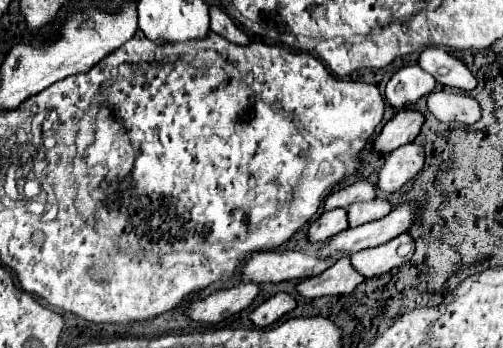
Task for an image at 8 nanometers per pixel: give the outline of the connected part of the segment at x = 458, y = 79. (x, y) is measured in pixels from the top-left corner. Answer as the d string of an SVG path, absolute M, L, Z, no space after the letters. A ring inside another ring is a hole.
M426 47L420 53L418 65L446 87L454 87L460 91L472 91L478 85L470 69L460 59L444 51L442 47Z

